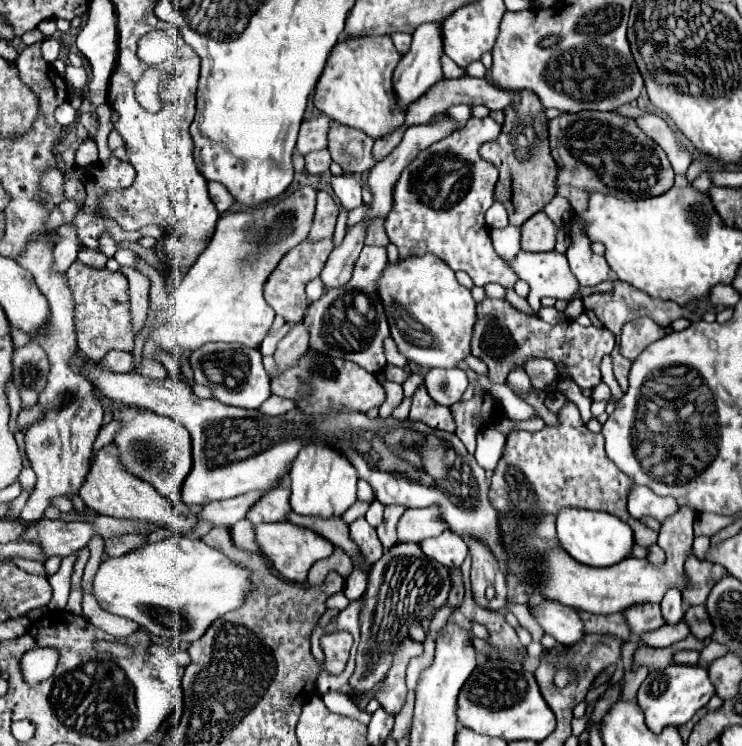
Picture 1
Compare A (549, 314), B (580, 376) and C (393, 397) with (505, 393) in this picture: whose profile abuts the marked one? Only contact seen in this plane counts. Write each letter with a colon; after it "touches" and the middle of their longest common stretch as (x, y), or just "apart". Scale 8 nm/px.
A: apart
B: touches (494, 382)
C: apart

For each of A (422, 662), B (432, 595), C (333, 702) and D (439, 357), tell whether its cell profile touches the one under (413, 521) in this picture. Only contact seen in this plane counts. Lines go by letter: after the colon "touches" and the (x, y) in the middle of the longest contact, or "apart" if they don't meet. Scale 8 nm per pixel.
A: apart
B: touches (408, 541)
C: apart
D: apart

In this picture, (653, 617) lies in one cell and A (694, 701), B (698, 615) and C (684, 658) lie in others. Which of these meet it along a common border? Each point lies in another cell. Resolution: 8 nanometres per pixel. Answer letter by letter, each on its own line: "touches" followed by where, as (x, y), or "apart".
A: apart
B: apart
C: apart

